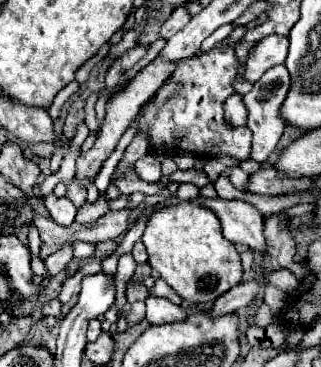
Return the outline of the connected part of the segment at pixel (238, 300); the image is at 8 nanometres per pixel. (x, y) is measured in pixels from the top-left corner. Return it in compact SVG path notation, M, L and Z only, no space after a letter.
M260 281L238 283L236 287L226 291L224 295L220 295L220 299L216 299L212 303L212 307L208 309L210 317L220 317L220 315L226 315L226 313L234 313L234 311L250 305L250 301L256 299L258 287L260 287Z

